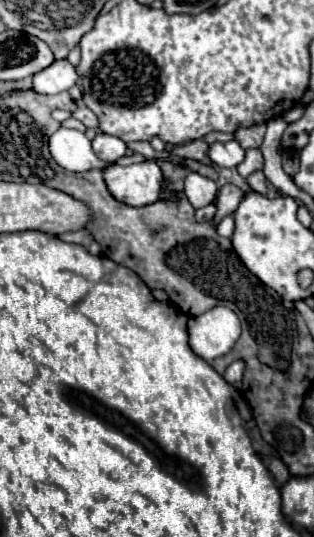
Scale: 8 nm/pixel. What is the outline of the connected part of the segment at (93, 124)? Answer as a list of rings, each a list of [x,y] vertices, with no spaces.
[[[80,106],[76,112],[72,112],[72,116],[78,118],[86,128],[98,128],[98,118],[96,118],[96,114],[94,114],[90,108],[86,108],[86,106]]]

